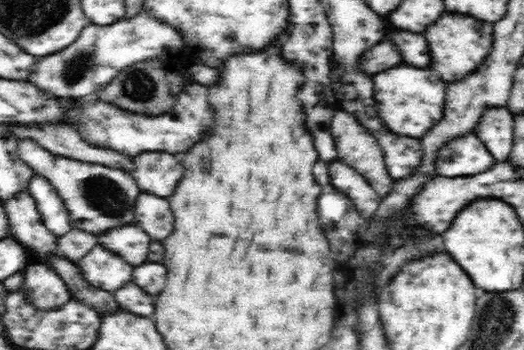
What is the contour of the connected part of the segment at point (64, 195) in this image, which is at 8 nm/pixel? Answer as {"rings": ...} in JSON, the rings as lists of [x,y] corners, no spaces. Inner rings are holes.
{"rings":[[[29,139],[18,142],[17,154],[21,161],[33,168],[35,174],[47,178],[51,182],[69,210],[75,227],[97,235],[111,227],[121,227],[121,225],[133,223],[133,209],[140,191],[131,172],[120,169],[120,167],[85,163],[62,155],[55,155]]]}

